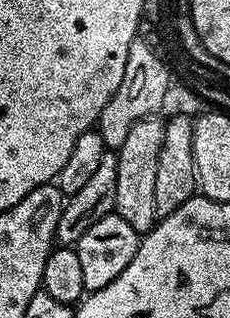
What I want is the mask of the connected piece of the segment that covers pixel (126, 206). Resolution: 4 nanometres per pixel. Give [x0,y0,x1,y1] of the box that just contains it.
[114,116,165,234]

